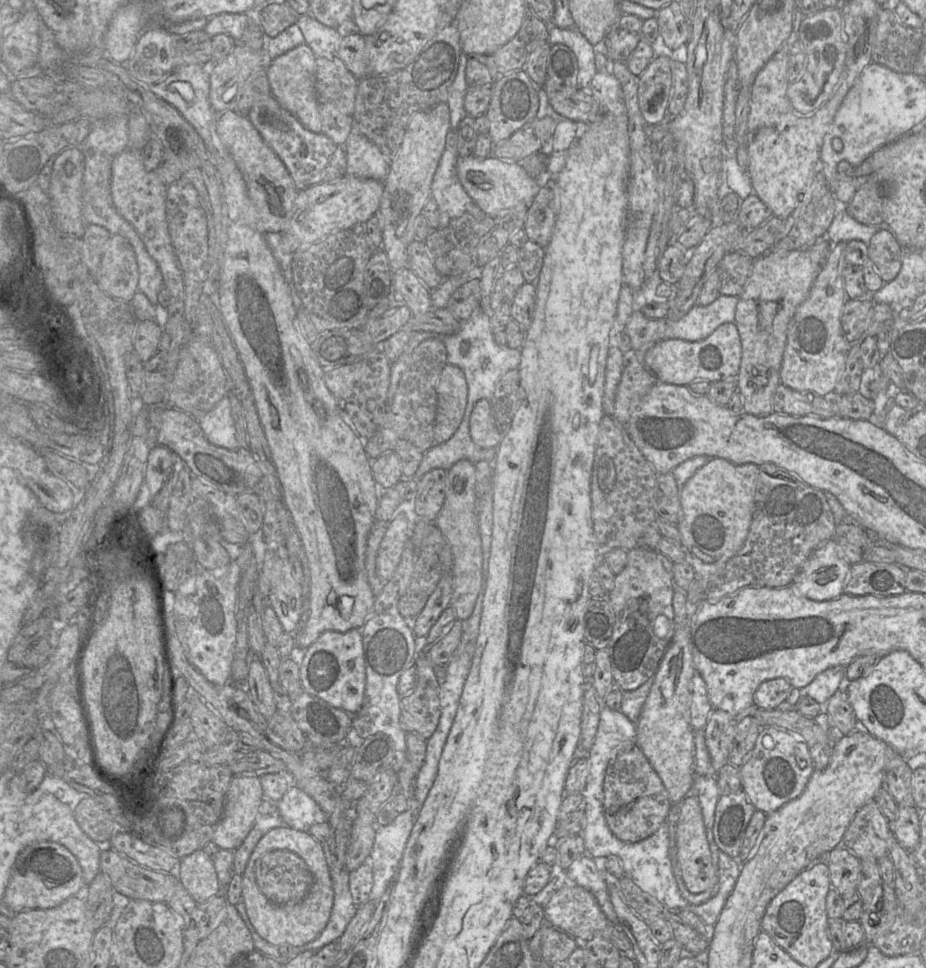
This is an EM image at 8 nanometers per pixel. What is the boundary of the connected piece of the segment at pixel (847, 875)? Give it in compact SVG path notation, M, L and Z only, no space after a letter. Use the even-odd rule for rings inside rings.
M834 848L828 853L828 868L832 888L839 894L851 896L857 892L861 861L847 848Z

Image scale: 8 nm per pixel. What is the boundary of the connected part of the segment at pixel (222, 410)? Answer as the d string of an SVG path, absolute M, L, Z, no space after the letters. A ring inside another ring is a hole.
M224 396L210 411L196 419L211 443L230 450L240 448L228 396Z

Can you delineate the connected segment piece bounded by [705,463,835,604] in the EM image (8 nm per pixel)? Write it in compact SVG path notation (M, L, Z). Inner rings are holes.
M772 463L758 466L754 510L746 540L706 587L705 599L717 603L744 587L781 588L791 585L811 553L833 539L835 520L825 493Z

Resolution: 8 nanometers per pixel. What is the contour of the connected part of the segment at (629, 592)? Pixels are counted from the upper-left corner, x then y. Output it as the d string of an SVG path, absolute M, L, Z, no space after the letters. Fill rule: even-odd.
M639 545L627 552L627 563L624 569L614 578L614 587L607 593L607 600L614 612L614 625L608 653L611 661L611 671L614 683L622 691L633 691L653 678L659 663L669 646L675 631L672 599L674 593L673 582L674 563L657 550ZM657 616L664 616L668 624L668 632L663 638L658 638L653 631L653 623Z

